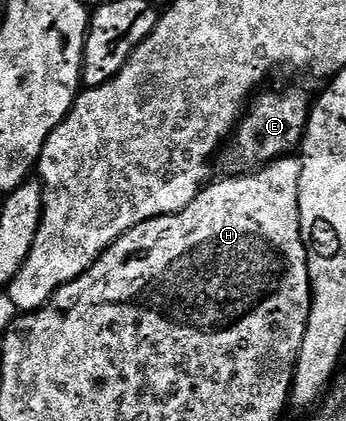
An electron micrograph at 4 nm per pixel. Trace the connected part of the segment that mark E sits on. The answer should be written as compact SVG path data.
M292 87L289 91L264 91L251 100L246 114L237 123L234 134L227 140L226 146L219 152L218 167L224 170L223 174L228 177L247 175L253 171L272 163L275 159L283 159L289 153L295 152L299 148L305 130L308 126L308 112L310 110L310 98L304 91Z

